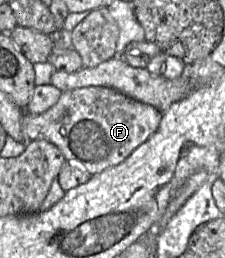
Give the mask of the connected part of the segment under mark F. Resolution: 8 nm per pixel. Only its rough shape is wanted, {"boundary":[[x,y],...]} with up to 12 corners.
{"boundary":[[112,88],[25,112],[26,141],[94,175],[120,164],[163,112]]}

